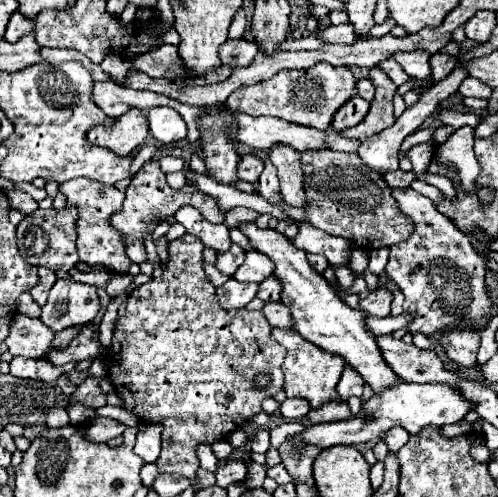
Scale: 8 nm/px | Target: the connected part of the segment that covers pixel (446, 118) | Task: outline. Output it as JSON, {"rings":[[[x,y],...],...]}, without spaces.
{"rings":[[[446,110],[442,114],[438,114],[442,124],[448,124],[452,128],[460,128],[460,126],[472,126],[476,128],[480,124],[480,116],[472,114],[472,112],[456,112],[456,110]]]}

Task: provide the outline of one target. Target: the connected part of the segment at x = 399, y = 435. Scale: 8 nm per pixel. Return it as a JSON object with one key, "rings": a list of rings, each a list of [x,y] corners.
{"rings":[[[392,428],[386,432],[386,438],[384,442],[388,444],[388,450],[390,452],[398,452],[406,442],[408,442],[408,432],[404,432],[404,428]]]}

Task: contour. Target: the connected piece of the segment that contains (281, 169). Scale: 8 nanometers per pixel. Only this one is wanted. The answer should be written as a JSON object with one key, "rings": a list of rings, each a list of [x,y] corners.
{"rings":[[[276,144],[270,148],[270,160],[278,168],[278,178],[280,178],[280,192],[284,200],[290,206],[304,206],[304,190],[302,190],[302,180],[304,172],[300,172],[300,156],[296,156],[296,150],[284,144]]]}

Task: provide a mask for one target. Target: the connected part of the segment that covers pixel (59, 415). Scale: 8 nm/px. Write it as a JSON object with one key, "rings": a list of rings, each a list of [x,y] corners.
{"rings":[[[52,408],[46,416],[46,426],[48,428],[64,428],[68,426],[68,412],[64,408]]]}

